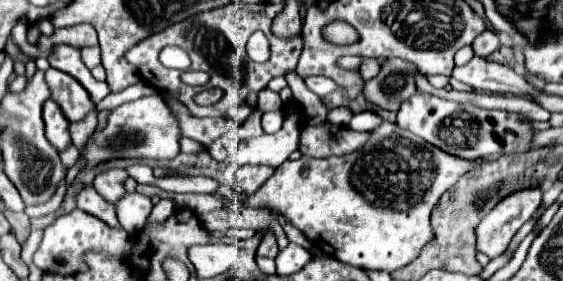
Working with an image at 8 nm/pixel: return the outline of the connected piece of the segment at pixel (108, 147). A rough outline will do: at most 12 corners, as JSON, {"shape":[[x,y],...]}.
{"shape":[[163,96],[113,108],[83,170],[115,158],[171,160],[179,126]]}

